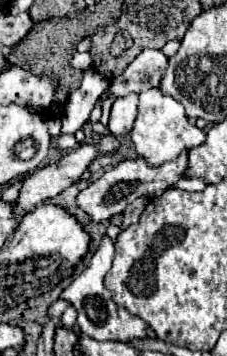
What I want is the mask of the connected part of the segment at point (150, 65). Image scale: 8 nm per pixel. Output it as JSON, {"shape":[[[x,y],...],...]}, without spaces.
{"shape":[[[143,49],[111,83],[111,93],[117,97],[133,93],[143,93],[159,85],[163,77],[163,69],[167,69],[167,57],[157,49]]]}

